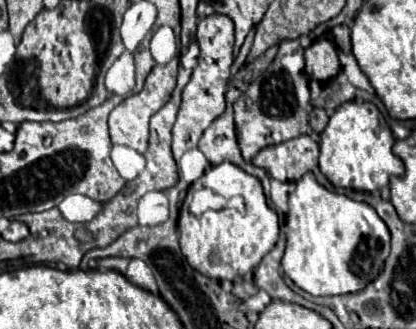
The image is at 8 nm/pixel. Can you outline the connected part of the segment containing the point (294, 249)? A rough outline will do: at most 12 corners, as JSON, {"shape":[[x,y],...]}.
{"shape":[[295,182],[283,272],[353,294],[391,250],[375,208]]}

